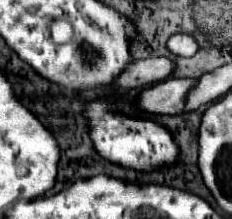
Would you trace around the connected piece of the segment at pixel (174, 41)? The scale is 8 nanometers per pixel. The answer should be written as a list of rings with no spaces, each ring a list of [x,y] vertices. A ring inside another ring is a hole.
[[[174,34],[168,40],[168,48],[176,56],[194,56],[200,46],[198,46],[196,38],[190,36],[190,34]]]

